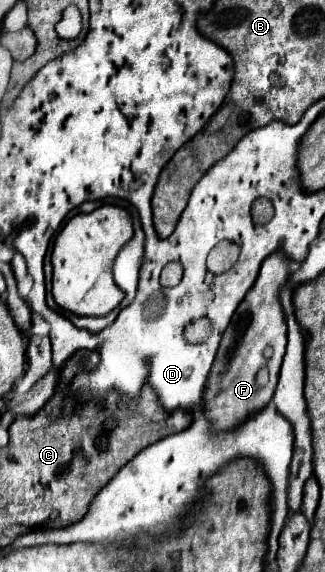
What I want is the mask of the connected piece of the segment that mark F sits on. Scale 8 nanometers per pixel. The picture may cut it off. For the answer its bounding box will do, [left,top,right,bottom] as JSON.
[204,251,292,431]

